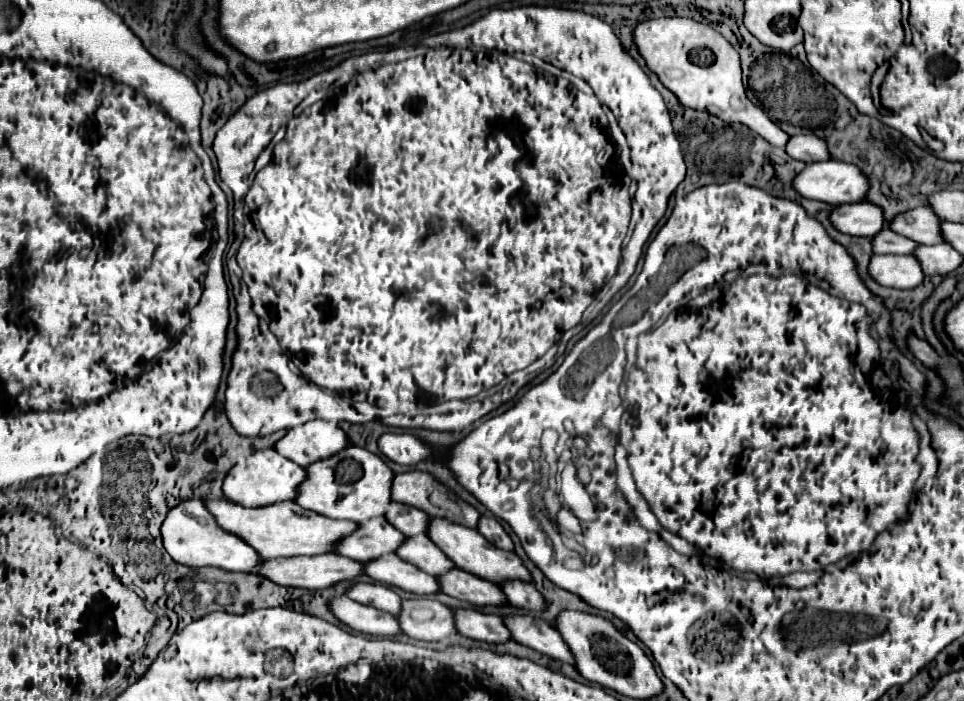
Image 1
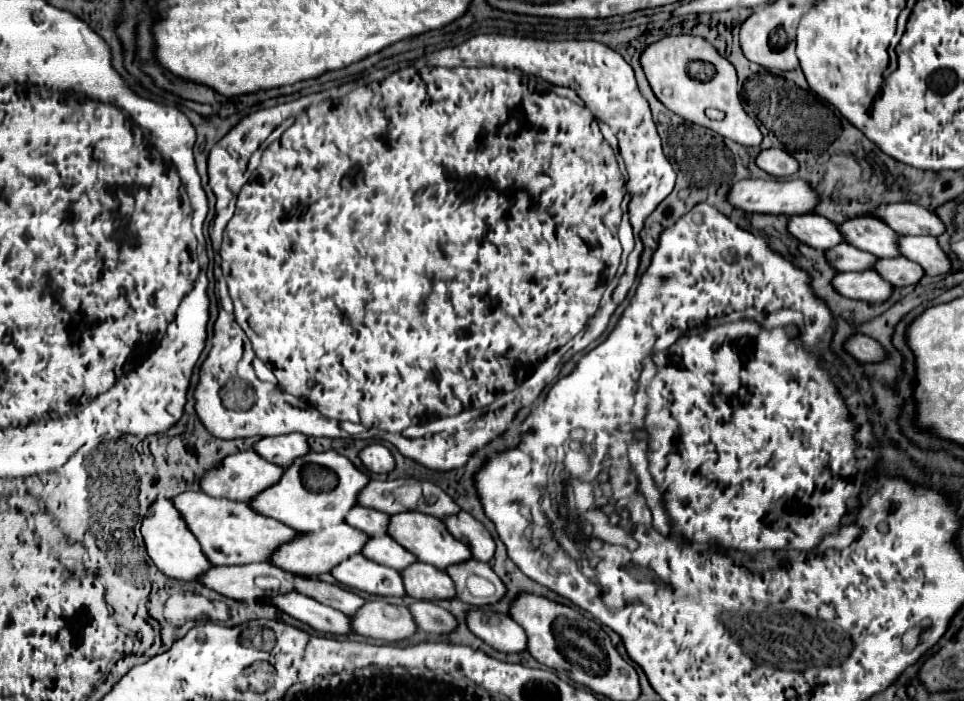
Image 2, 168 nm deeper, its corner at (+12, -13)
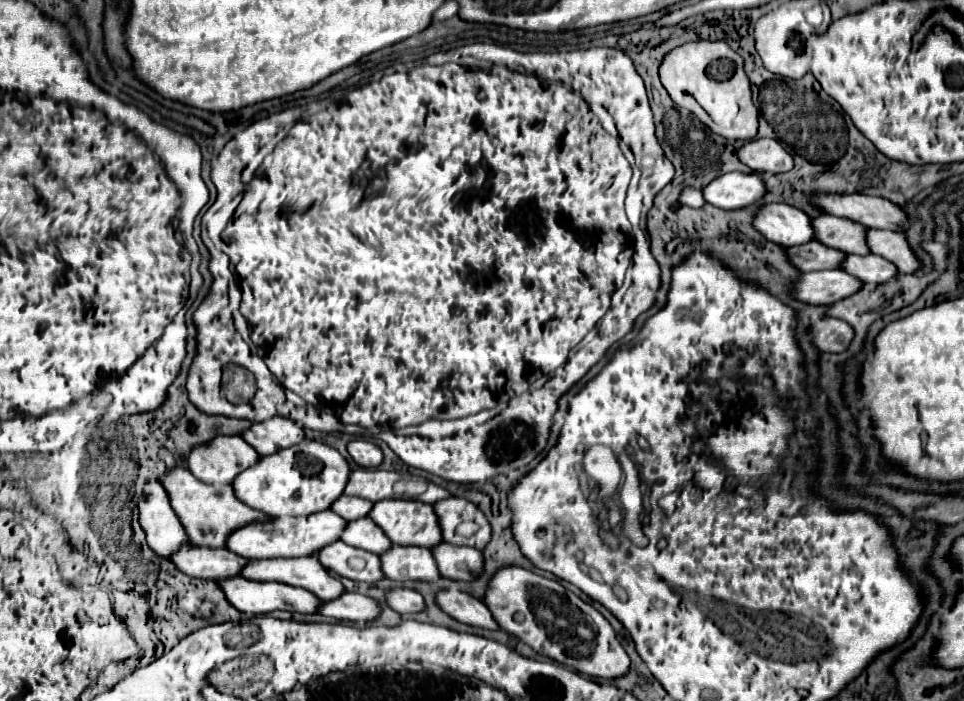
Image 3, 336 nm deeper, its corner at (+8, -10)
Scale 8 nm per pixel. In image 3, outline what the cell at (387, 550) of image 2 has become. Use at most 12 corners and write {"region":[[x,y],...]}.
{"region":[[371,518],[347,522],[341,540],[377,556],[391,540]]}

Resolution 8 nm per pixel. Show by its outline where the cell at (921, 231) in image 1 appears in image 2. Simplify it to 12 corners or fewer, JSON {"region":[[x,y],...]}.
{"region":[[855,217],[839,225],[847,243],[899,257],[899,233],[877,217]]}

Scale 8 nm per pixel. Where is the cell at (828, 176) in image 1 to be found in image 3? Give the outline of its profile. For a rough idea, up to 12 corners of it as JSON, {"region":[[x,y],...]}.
{"region":[[755,172],[723,174],[703,188],[705,202],[737,210],[767,189]]}

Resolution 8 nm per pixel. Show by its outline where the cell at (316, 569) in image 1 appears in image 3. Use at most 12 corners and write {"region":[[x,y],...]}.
{"region":[[189,542],[169,558],[199,580],[241,574],[245,558]]}

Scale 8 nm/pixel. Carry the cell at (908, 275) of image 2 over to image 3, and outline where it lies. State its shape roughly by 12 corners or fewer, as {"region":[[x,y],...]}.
{"region":[[849,256],[841,270],[867,286],[877,286],[897,274],[881,256]]}

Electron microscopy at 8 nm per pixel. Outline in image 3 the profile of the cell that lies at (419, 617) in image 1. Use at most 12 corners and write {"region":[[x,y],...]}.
{"region":[[361,594],[321,602],[323,618],[367,622],[379,604]]}

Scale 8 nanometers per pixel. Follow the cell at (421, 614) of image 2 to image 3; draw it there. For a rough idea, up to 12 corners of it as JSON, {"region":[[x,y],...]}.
{"region":[[395,586],[385,592],[385,604],[399,614],[425,608],[423,596]]}

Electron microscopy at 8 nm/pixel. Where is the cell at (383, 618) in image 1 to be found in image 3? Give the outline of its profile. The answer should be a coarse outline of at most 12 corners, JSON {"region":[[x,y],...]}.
{"region":[[225,578],[225,598],[247,616],[315,614],[321,600],[281,582]]}

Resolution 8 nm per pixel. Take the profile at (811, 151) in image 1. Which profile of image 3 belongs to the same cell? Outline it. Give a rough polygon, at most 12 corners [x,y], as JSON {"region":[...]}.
{"region":[[775,138],[737,150],[753,172],[789,172],[793,158]]}

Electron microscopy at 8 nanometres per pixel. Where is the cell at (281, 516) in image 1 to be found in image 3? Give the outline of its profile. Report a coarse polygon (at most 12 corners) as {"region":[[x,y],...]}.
{"region":[[163,474],[189,540],[225,548],[235,528],[267,520],[233,486]]}

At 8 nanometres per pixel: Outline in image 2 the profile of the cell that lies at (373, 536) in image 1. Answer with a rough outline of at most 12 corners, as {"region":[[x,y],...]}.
{"region":[[341,523],[275,551],[299,575],[331,573],[363,551],[363,531]]}

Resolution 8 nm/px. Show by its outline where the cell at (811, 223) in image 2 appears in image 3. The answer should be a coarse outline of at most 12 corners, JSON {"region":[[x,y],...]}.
{"region":[[789,204],[759,208],[753,228],[769,242],[813,238],[811,218]]}

